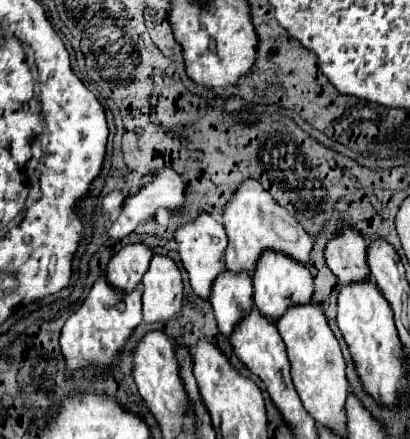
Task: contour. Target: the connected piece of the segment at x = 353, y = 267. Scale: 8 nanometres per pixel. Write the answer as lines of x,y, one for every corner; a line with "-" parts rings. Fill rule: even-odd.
347,228
343,234
335,236
327,244
325,258
331,272
343,286
371,280
371,272
367,266
367,244
357,230

